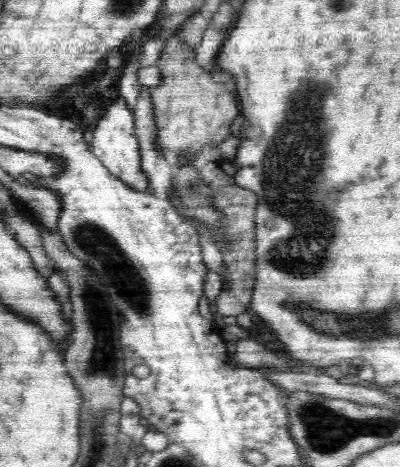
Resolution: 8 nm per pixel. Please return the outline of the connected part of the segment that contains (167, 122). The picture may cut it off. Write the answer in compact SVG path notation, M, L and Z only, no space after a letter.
M171 37L164 47L164 55L159 58L159 69L162 69L162 87L158 85L151 90L154 124L158 130L155 145L159 147L159 153L164 155L164 158L167 157L168 153L171 153L171 155L176 155L176 158L181 159L181 155L176 154L178 151L183 151L183 155L196 155L197 158L206 145L218 147L226 137L231 135L231 125L240 114L238 107L236 107L237 101L234 101L232 93L224 91L222 85L212 81L210 73L202 71L202 68L206 67L200 67L199 63L194 61L194 51L190 51L187 43L180 43L176 37Z

